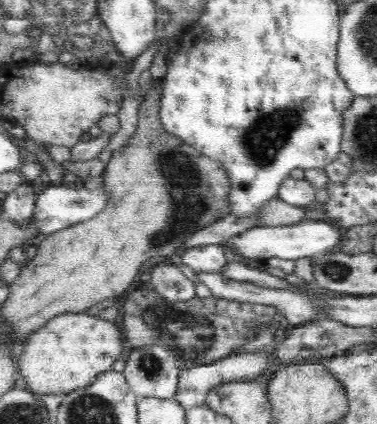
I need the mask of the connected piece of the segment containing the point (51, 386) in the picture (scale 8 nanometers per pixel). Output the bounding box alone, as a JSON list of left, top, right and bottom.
[18,312,125,395]

